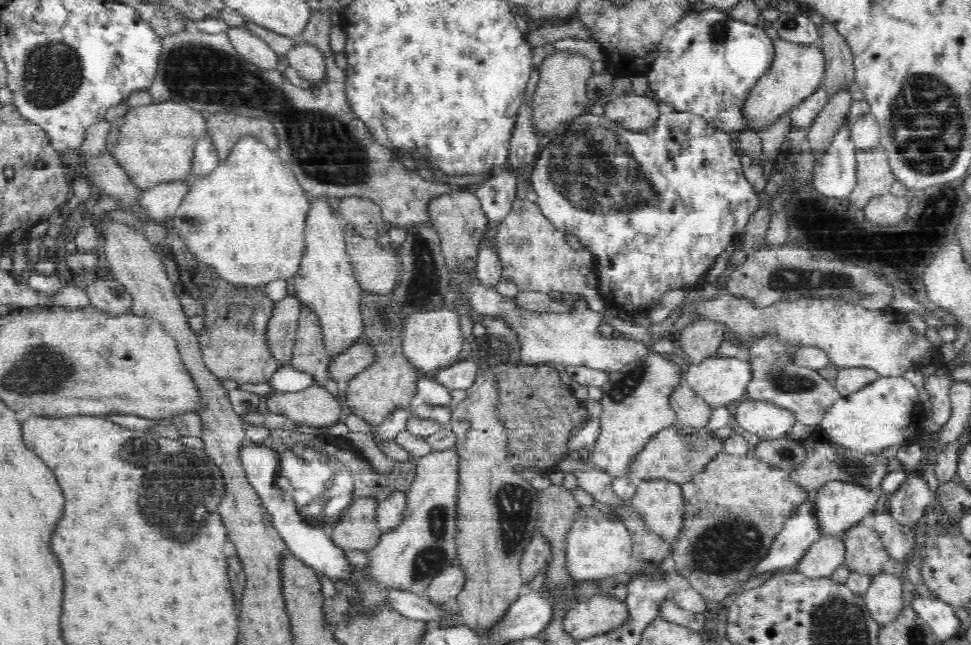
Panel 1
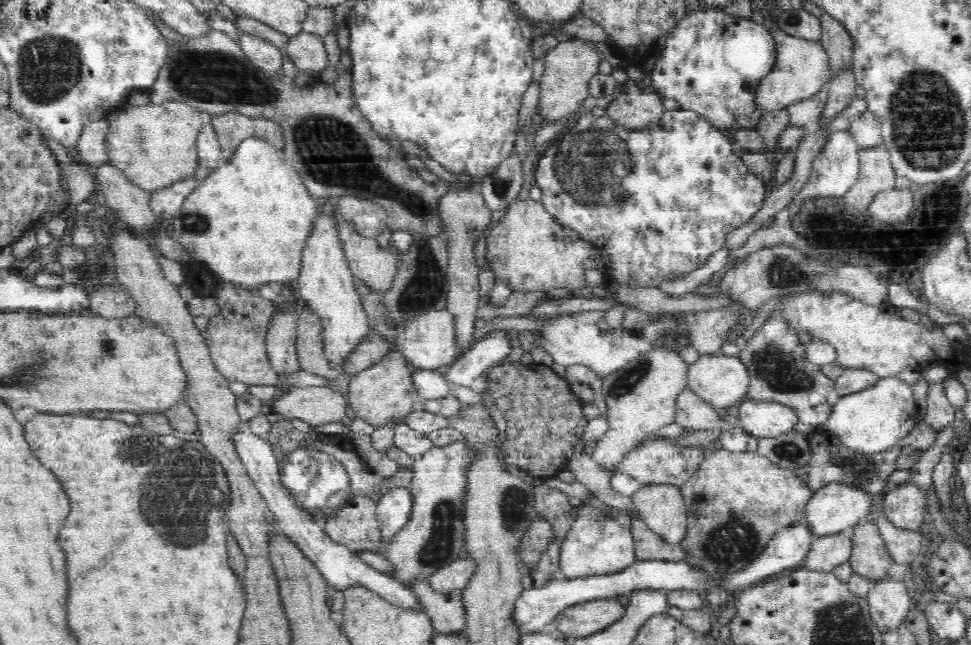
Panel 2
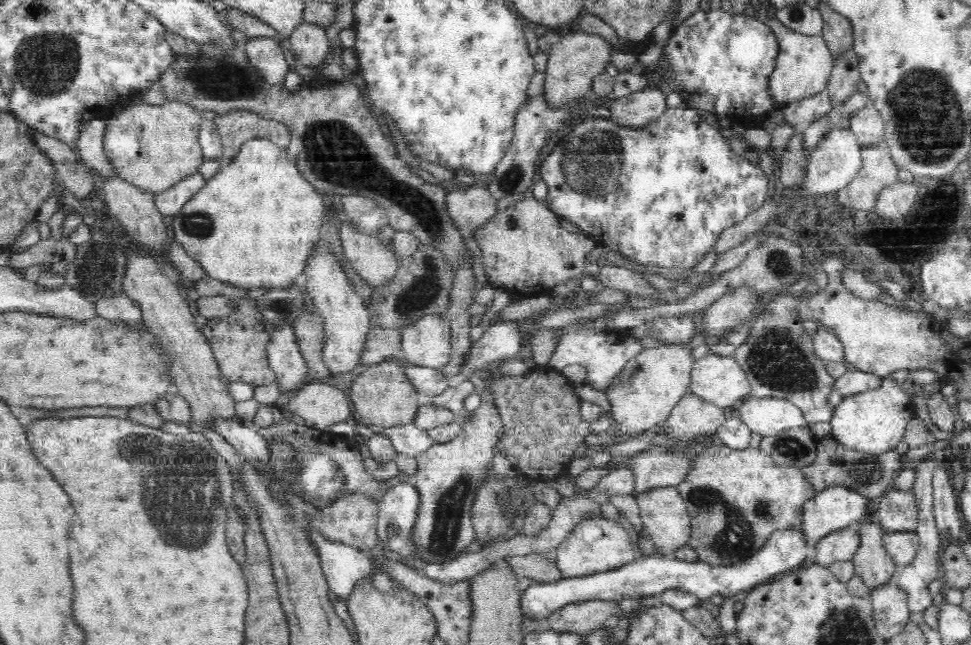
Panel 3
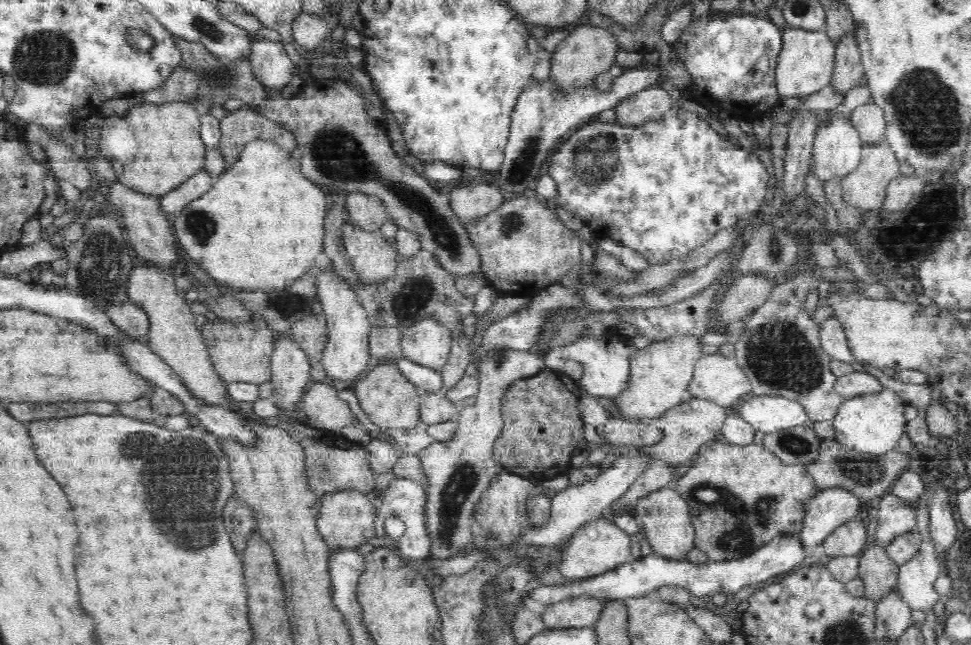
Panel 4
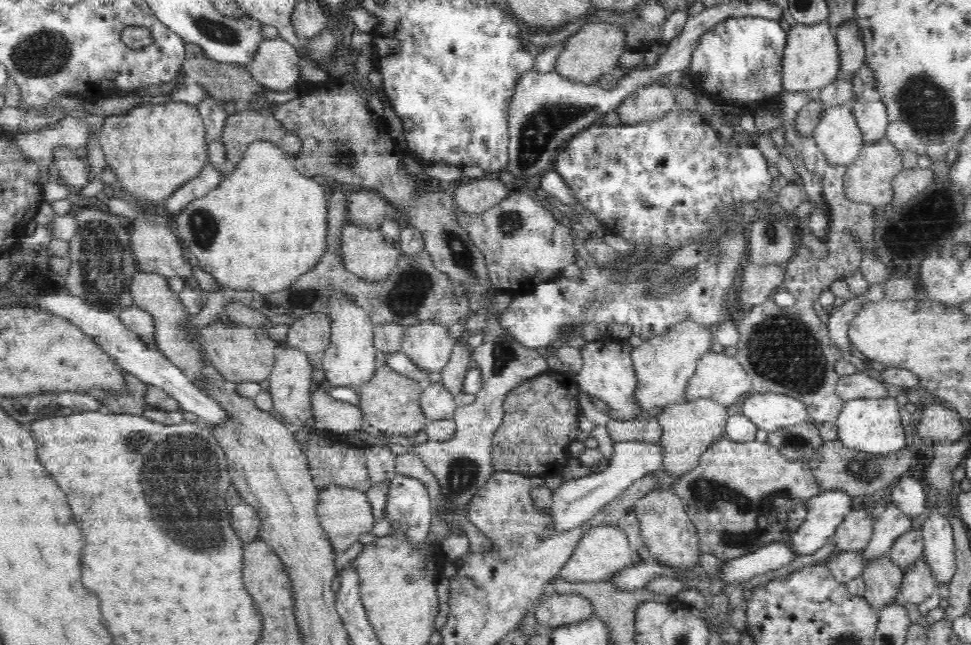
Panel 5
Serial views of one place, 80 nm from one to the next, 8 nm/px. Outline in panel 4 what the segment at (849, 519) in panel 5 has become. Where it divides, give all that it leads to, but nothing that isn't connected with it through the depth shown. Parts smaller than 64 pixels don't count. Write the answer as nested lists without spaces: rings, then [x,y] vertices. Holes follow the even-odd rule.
[[[851,517],[842,526],[835,528],[822,543],[824,557],[820,561],[827,562],[832,557],[859,554],[866,547],[866,527],[858,518]]]

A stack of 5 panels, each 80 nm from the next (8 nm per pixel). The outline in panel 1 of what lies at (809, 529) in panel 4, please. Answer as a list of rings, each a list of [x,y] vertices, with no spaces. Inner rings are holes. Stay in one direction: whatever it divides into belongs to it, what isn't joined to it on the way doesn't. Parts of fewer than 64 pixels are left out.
[[[839,480],[824,484],[811,497],[813,497],[811,504],[814,518],[818,519],[818,527],[822,534],[843,532],[860,522],[868,522],[874,514],[872,510],[878,500],[873,490],[859,484],[845,483]]]

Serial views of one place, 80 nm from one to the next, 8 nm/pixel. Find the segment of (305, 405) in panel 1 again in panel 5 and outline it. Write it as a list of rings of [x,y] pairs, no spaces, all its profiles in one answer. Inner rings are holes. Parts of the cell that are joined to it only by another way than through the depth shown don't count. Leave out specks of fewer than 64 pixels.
[[[323,384],[311,394],[313,417],[316,429],[322,433],[352,434],[366,427],[364,415],[360,408],[346,402],[335,400]]]

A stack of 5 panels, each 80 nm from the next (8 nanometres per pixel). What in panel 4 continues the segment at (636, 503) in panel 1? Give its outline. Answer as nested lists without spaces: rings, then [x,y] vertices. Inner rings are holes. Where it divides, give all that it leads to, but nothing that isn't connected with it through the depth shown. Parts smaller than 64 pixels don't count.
[[[673,485],[651,492],[638,499],[634,506],[636,520],[642,528],[642,533],[648,540],[654,554],[666,559],[682,562],[688,558],[688,552],[694,550],[696,536],[687,502],[675,491]]]

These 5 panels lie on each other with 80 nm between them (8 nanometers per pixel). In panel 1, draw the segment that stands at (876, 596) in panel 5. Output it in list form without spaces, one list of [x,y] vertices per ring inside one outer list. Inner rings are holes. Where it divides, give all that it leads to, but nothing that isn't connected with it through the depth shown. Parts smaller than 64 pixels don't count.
[[[860,522],[845,531],[845,559],[843,564],[851,572],[870,576],[881,574],[882,566],[890,558],[881,536],[870,522]]]

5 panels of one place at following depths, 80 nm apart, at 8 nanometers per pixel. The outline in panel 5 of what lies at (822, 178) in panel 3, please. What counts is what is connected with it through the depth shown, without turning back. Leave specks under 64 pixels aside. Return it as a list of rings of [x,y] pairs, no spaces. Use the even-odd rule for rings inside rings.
[[[853,101],[825,109],[813,138],[830,165],[848,168],[858,160],[865,143],[854,119]]]

